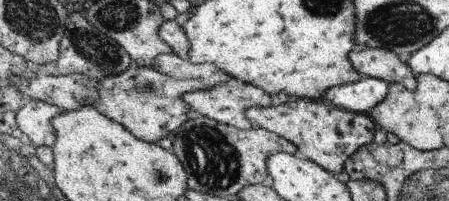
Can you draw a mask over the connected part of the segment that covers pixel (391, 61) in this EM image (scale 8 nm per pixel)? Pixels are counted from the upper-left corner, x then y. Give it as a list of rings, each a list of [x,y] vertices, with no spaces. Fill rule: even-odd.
[[[356,47],[349,52],[349,60],[362,78],[374,77],[400,83],[413,75],[411,68],[397,54],[385,48]]]

